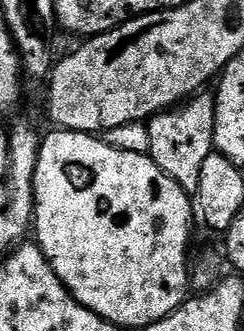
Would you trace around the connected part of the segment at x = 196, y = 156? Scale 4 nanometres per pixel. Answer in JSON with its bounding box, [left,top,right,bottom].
[146,91,215,194]

